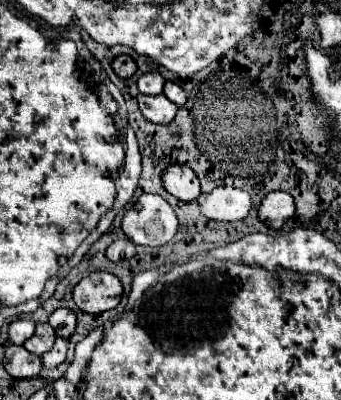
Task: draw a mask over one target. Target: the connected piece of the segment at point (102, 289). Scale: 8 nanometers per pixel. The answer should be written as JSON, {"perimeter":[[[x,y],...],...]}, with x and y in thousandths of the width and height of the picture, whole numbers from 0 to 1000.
{"perimeter":[[[282,678],[246,693],[217,718],[211,743],[229,773],[264,788],[287,788],[317,773],[334,773],[352,758],[358,713],[340,688],[311,683],[311,678]]]}

